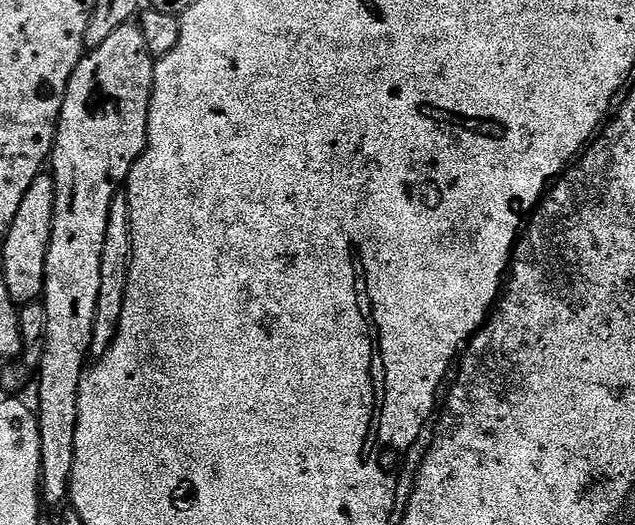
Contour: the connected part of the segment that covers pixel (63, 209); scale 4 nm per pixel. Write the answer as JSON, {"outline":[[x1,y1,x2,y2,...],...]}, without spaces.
{"outline":[[132,22,121,26,121,30,116,30,110,38,105,38,105,42,101,42,101,46,90,49,80,60,77,70,73,70,71,75,71,81,67,87,67,93,65,94,65,102,61,106,61,114,59,115,59,128,55,131,55,147,51,150,49,157,49,172,50,175,55,178,55,217,53,218,53,226,51,227,51,241,49,242,49,254,47,255,47,261,45,262,45,282,43,283,43,294,41,297,41,303,45,306,45,314,47,315,47,334,43,337,43,356,39,359,39,366,37,369,37,375,39,375,39,408,37,404,37,415,39,417,39,433,41,434,41,470,39,471,41,477,41,500,44,505,47,504,51,508,55,508,58,504,66,505,68,503,71,494,71,471,73,470,73,462,75,461,75,439,77,438,77,398,79,397,79,391,81,390,81,378,83,373,89,364,89,357,91,356,91,339,93,338,93,322,95,321,95,315,97,314,97,294,101,294,101,254,105,250,105,234,107,233,106,227,109,225,109,210,110,203,113,202,115,195,121,192,121,189,126,185,127,175,133,170,133,166,141,158,141,154,147,149,147,123,149,122,149,110,151,109,151,91,155,85,155,61,156,57,151,55,149,46,145,44,145,34,140,30,138,23]]}

